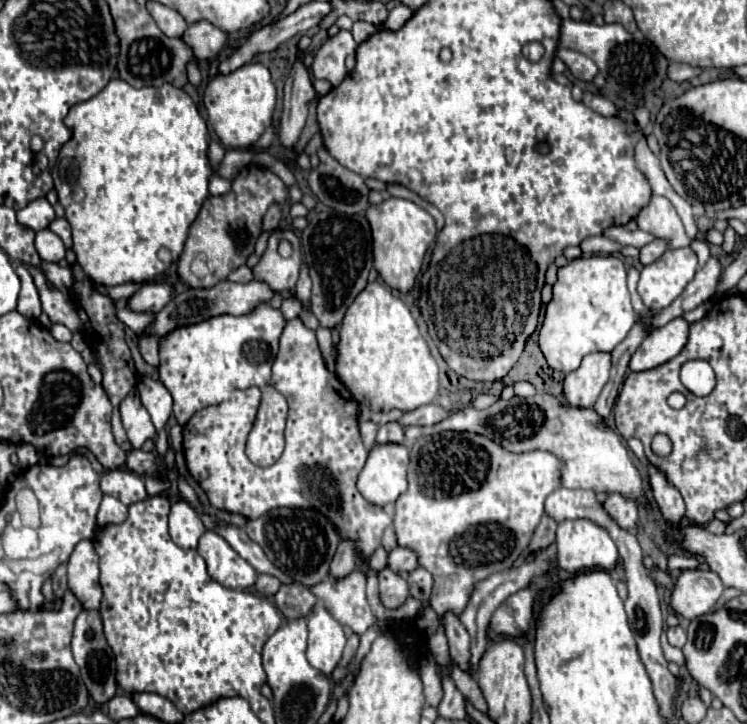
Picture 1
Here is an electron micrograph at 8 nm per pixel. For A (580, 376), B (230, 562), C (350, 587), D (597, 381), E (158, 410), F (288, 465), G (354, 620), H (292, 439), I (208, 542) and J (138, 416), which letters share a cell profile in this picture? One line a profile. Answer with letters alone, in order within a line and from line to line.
A D
B I
C G
E
F H
J

